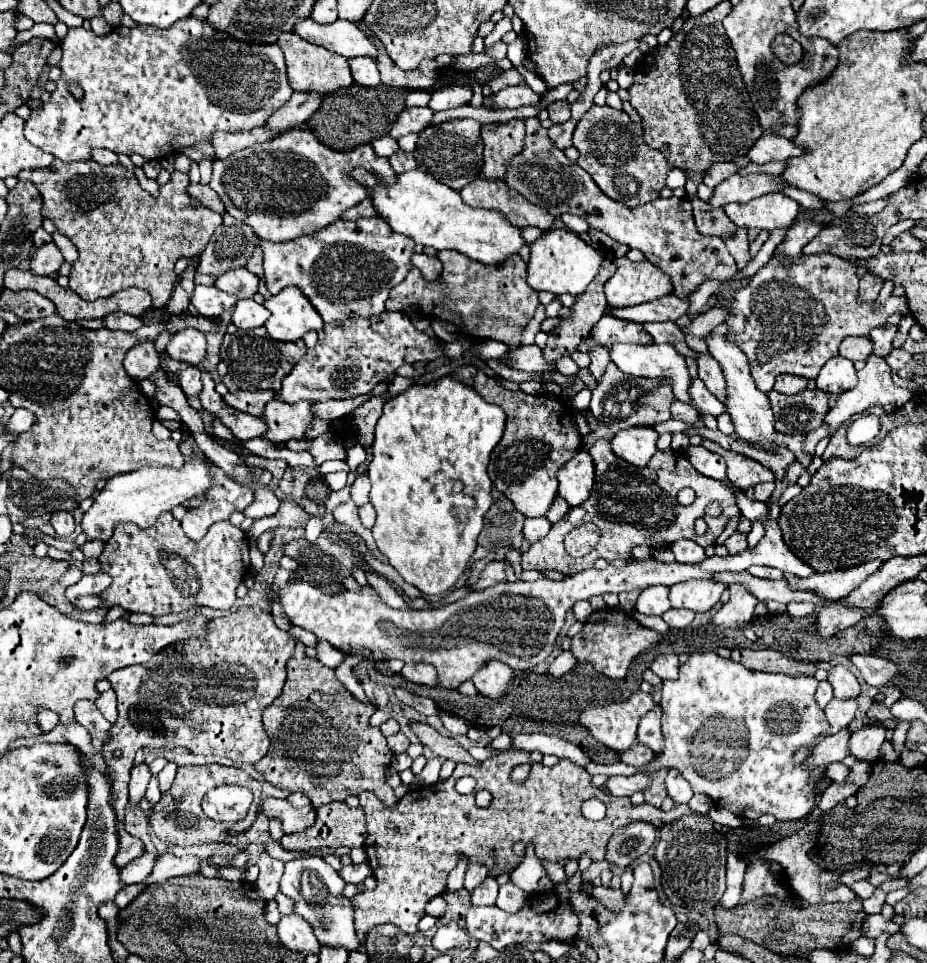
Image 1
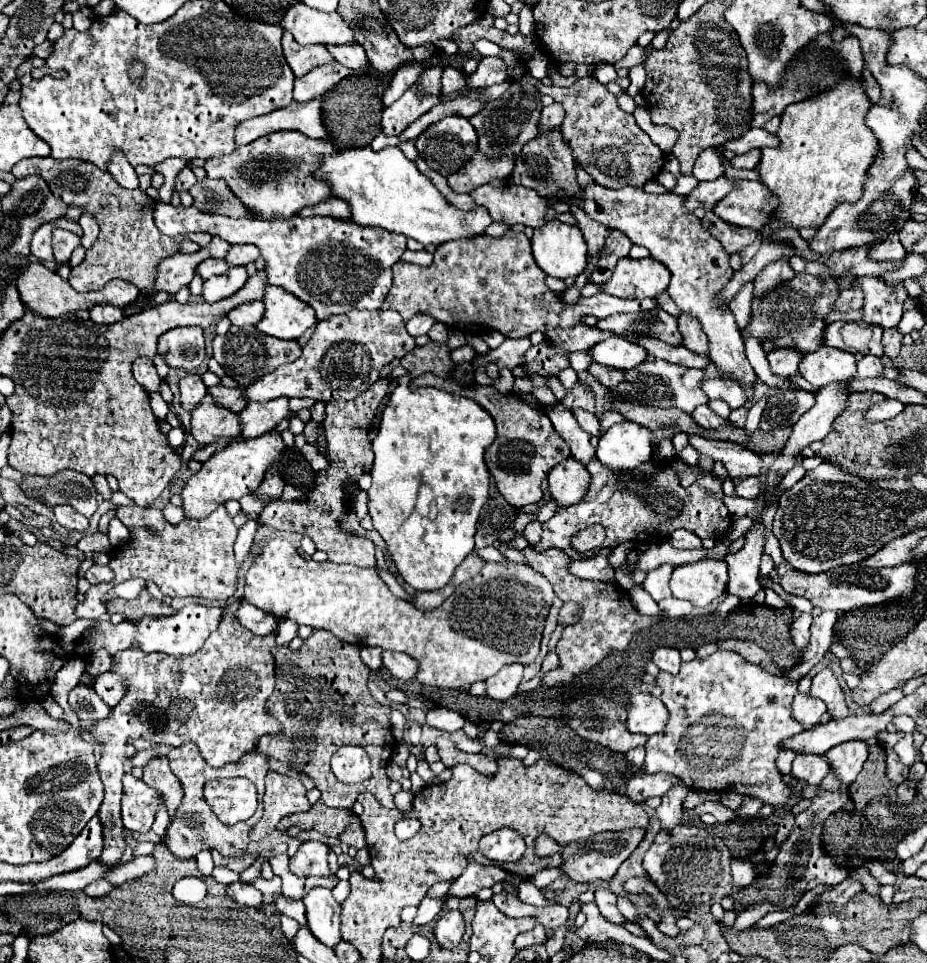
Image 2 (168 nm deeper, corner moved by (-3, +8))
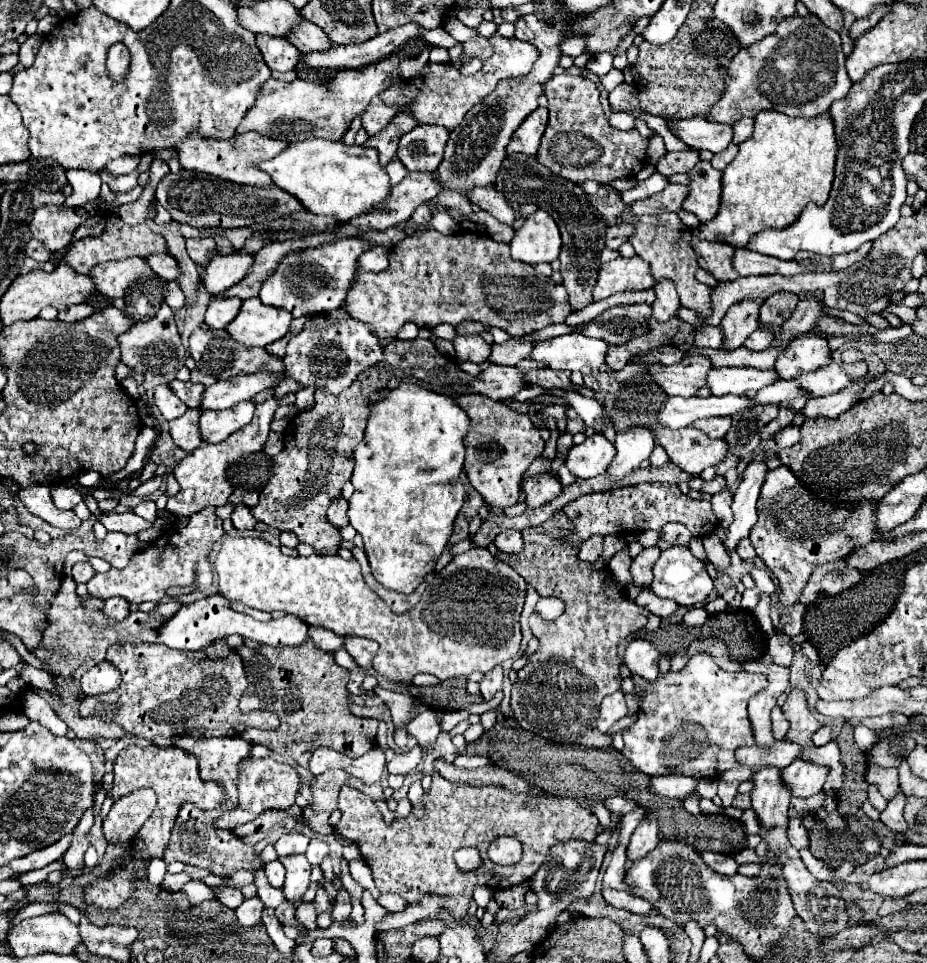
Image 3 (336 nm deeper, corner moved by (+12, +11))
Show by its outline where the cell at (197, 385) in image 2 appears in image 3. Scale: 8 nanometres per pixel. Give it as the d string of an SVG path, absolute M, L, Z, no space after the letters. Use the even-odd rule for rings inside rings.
M166 384L158 386L154 390L154 402L166 420L180 418L186 412L186 404L180 404L180 400L176 400L176 396L172 396L172 392L168 392Z

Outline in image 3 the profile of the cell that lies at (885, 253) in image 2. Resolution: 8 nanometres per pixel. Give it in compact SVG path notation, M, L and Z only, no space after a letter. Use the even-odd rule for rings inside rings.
M864 244L862 248L854 250L854 252L846 254L846 256L834 256L834 258L830 258L830 262L832 262L832 270L844 270L844 268L852 266L854 262L862 260L862 258L866 256L866 252L868 252L868 250L870 250L870 246L868 246L868 244Z

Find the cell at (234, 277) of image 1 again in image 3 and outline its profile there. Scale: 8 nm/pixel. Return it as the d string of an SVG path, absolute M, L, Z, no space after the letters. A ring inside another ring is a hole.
M162 252L150 254L150 256L146 256L146 262L148 262L150 268L152 268L162 280L166 280L166 282L170 282L170 280L176 276L176 262L174 262L172 256L168 256L168 254L162 254Z

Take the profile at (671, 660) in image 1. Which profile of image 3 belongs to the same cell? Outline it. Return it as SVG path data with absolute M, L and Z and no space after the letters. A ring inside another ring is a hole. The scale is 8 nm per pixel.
M630 640L622 662L628 666L628 670L644 680L656 680L658 678L658 656L660 652L654 648L652 642L648 640Z

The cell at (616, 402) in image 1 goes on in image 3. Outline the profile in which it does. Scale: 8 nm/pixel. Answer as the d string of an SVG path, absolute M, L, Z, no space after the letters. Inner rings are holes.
M686 354L682 360L690 362L678 362L672 366L656 364L656 368L652 368L652 376L656 376L668 396L690 398L696 396L698 388L706 384L706 374L712 368L712 362L700 354Z

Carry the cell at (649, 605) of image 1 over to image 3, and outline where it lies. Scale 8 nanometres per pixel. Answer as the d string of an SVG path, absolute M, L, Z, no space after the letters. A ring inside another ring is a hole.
M652 546L652 548L644 548L632 562L632 578L636 586L650 586L652 584L652 566L660 556L660 548Z

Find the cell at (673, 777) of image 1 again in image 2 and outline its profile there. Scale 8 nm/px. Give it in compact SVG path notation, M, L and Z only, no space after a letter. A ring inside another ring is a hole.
M679 783L679 785L673 785L671 791L667 791L667 795L663 795L663 803L657 807L657 817L661 819L663 829L671 829L681 823L683 801L685 801L685 795L689 793L689 789L691 787Z

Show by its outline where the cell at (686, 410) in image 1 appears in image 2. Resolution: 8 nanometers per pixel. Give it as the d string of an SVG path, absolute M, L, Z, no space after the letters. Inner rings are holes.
M707 405L695 407L695 411L691 413L691 417L693 417L701 427L707 427L707 429L719 429L719 427L723 427L725 423L729 423L729 421L721 419L719 415L715 415Z

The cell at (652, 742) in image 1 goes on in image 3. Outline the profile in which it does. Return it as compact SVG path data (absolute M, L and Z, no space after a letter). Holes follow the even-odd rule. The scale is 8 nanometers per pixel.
M618 690L618 692L614 692L614 694L610 694L610 696L606 696L602 700L602 704L600 704L600 716L596 720L596 726L598 726L600 732L606 734L608 728L614 722L618 722L620 718L624 718L626 714L628 714L628 710L626 710L626 702L624 702L624 692Z

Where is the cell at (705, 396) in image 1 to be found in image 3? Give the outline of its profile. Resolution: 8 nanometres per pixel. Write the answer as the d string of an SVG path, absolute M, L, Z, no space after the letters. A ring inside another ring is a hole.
M728 366L728 368L712 368L708 372L708 388L716 396L724 394L746 394L750 390L760 390L770 386L778 380L778 372L772 370L758 370L758 368L742 368L742 366Z

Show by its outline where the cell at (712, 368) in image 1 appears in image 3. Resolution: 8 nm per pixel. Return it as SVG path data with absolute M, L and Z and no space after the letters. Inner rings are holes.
M660 280L654 284L654 292L656 292L656 300L652 304L654 318L660 322L666 322L668 318L676 316L676 310L680 308L680 300L674 284L670 280Z

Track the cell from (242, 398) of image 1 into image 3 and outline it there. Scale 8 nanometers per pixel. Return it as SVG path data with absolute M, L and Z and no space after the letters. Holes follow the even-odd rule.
M170 380L168 382L170 390L188 406L188 408L198 408L200 406L200 392L204 392L202 384L194 384L194 382L180 382L180 380Z

